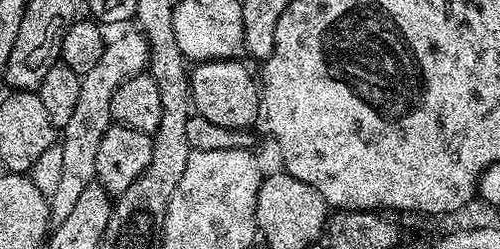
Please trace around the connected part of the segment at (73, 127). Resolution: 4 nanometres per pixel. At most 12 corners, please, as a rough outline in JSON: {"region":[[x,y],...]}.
{"region":[[111,37],[81,75],[80,100],[61,127],[64,173],[49,195],[64,224],[95,185],[112,92],[150,65],[146,37]]}

